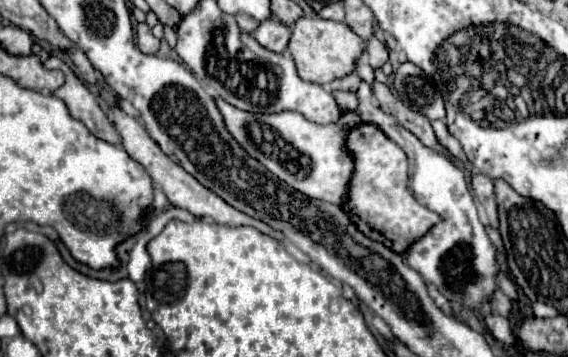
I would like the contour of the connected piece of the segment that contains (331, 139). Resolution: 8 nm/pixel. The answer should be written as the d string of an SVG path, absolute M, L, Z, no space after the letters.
M214 99L226 129L240 143L240 147L254 159L258 159L270 173L278 175L284 183L310 195L312 199L330 201L334 205L342 205L348 197L348 183L354 169L354 161L344 149L346 135L350 127L360 123L360 117L352 111L346 111L340 121L332 125L316 125L304 119L296 111L280 111L280 113L250 113L242 111L224 99Z

